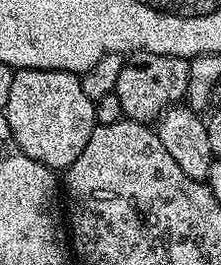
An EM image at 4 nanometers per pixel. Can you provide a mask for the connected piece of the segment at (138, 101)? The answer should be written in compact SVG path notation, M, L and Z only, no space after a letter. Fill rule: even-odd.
M138 50L124 61L121 72L117 75L115 95L117 100L121 100L124 119L155 124L170 106L180 105L186 99L188 84L188 59Z

